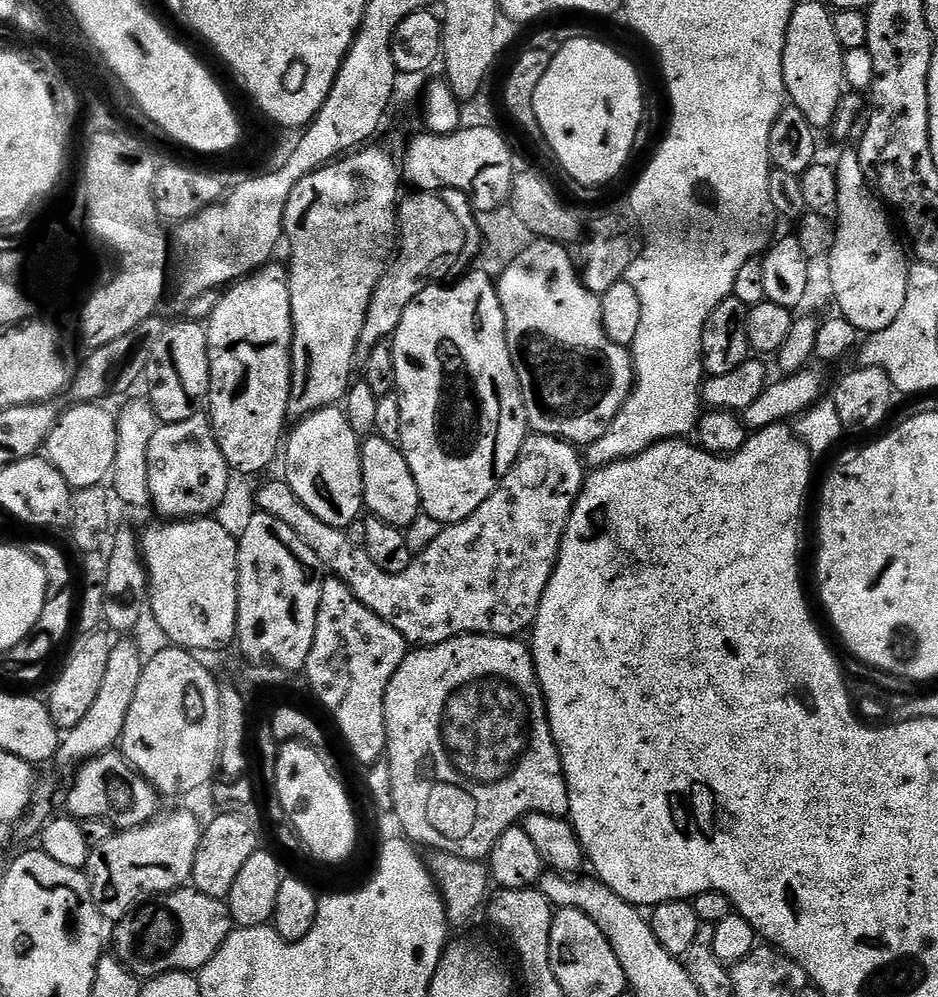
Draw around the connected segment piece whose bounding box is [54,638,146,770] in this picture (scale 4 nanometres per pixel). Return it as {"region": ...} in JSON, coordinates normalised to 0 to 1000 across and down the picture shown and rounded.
{"region":[[[128,640],[120,645],[117,664],[113,664],[113,677],[100,705],[97,706],[92,720],[83,724],[83,728],[67,735],[64,751],[58,759],[59,765],[62,764],[66,769],[77,772],[96,760],[120,753],[127,747],[128,737],[134,728],[134,716],[139,716],[143,696],[147,693],[147,684],[151,684],[155,665],[156,658],[150,654],[150,649],[144,641]]]}

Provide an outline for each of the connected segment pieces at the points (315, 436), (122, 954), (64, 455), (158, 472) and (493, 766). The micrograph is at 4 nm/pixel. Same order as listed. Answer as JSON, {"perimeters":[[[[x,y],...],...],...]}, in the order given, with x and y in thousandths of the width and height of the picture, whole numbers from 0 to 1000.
{"perimeters":[[[[358,407],[332,413],[317,425],[320,426],[312,433],[310,430],[305,437],[305,448],[301,453],[302,480],[307,482],[307,486],[311,488],[313,495],[318,495],[318,499],[326,508],[326,512],[330,512],[330,516],[339,516],[343,524],[369,532],[378,522],[385,521],[389,513],[388,480],[384,466],[385,438],[380,437],[368,414]]],[[[197,889],[189,891],[173,899],[159,902],[141,912],[131,923],[123,928],[124,940],[118,940],[117,951],[123,959],[144,977],[150,981],[172,979],[178,975],[212,976],[213,972],[232,957],[232,953],[241,945],[249,928],[247,918],[243,915],[242,906],[232,901],[224,901],[209,891]]],[[[107,403],[78,404],[63,414],[63,421],[53,431],[46,452],[49,459],[78,491],[101,489],[116,480],[126,452],[125,414],[110,409]]],[[[212,415],[194,423],[172,424],[159,451],[159,499],[176,523],[222,520],[240,498],[243,464],[230,442],[226,423]]],[[[485,638],[470,646],[448,648],[436,653],[429,668],[420,672],[420,680],[416,680],[416,688],[412,688],[409,701],[409,723],[414,737],[412,761],[418,781],[418,814],[426,825],[428,832],[432,835],[428,836],[440,848],[453,847],[461,855],[474,855],[494,863],[515,864],[523,855],[527,845],[531,845],[531,841],[535,841],[542,830],[553,827],[565,815],[604,819],[608,800],[601,788],[599,760],[586,732],[584,709],[580,707],[580,697],[571,679],[566,649],[557,643],[554,640],[539,638]]]]}

